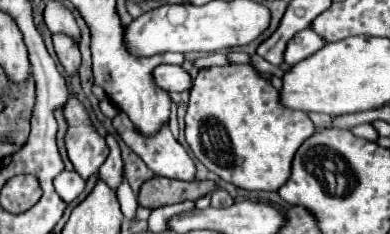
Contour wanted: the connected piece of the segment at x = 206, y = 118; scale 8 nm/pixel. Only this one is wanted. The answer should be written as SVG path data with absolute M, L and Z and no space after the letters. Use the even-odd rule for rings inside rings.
M227 65L201 69L193 81L185 115L185 137L193 155L223 181L247 191L277 191L291 175L291 161L299 145L315 131L313 121L303 111L289 111L281 105L277 89L259 77L251 65Z

